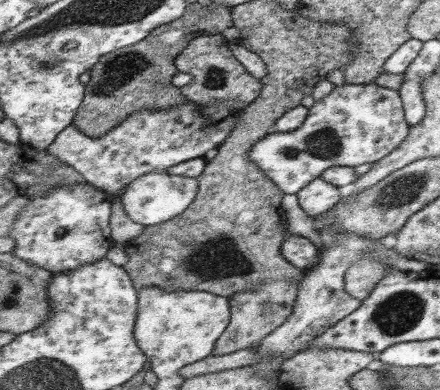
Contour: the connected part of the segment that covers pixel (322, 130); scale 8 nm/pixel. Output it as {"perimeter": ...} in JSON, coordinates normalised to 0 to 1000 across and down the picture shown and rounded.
{"perimeter":[[[789,213],[764,218],[743,249],[718,259],[691,315],[670,336],[618,336],[575,374],[566,403],[659,500],[675,497],[755,428],[807,431],[877,405],[927,349],[927,315],[902,231],[845,213]]]}

